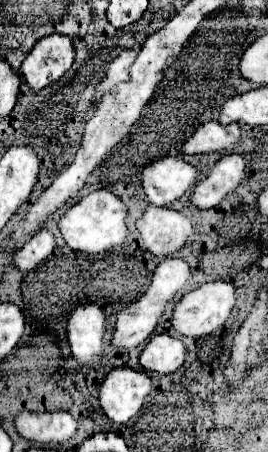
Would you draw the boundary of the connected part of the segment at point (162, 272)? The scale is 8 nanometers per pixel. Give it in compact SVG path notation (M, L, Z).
M164 258L154 270L152 284L146 290L146 294L116 314L116 324L112 330L112 346L116 350L128 350L128 348L136 348L136 346L144 344L144 340L148 340L150 334L154 332L160 316L166 314L168 306L176 300L176 294L184 290L184 286L190 282L190 278L192 278L190 266L184 260Z

